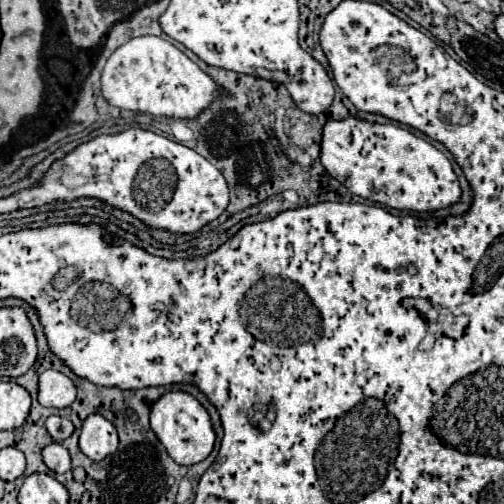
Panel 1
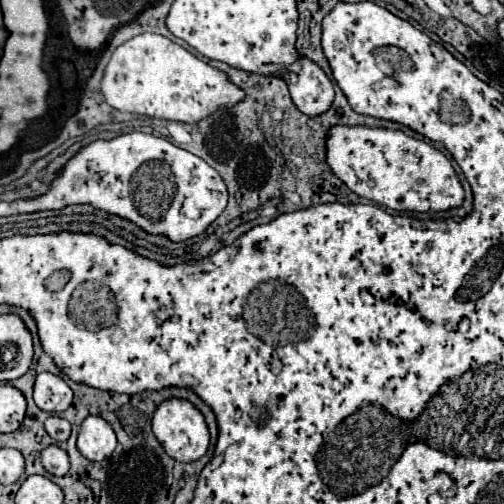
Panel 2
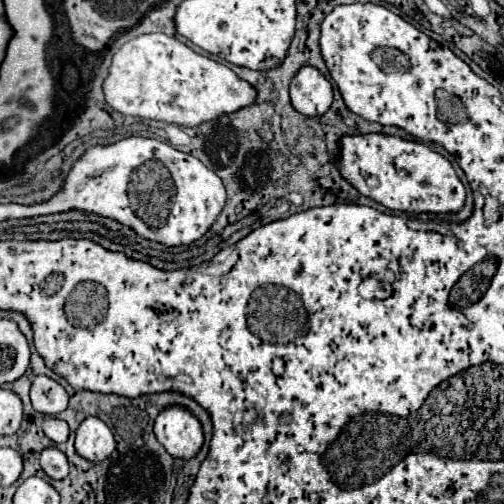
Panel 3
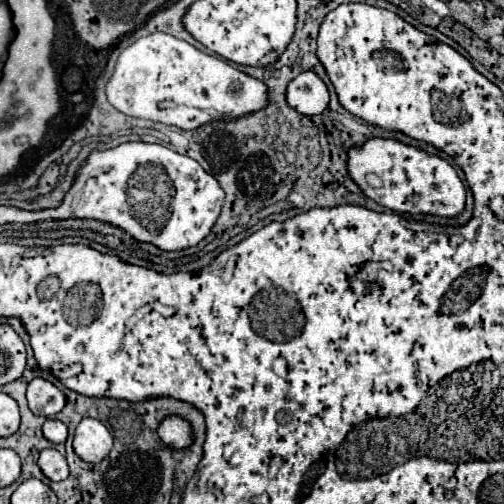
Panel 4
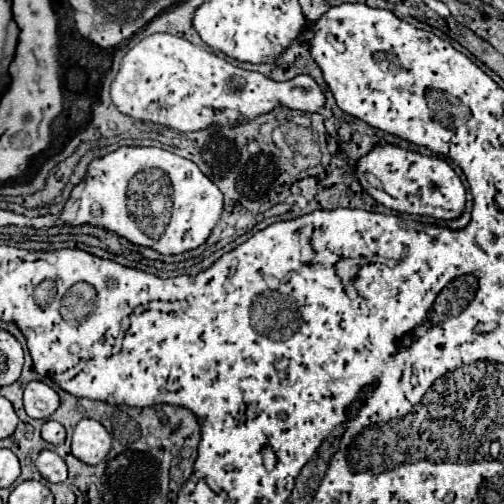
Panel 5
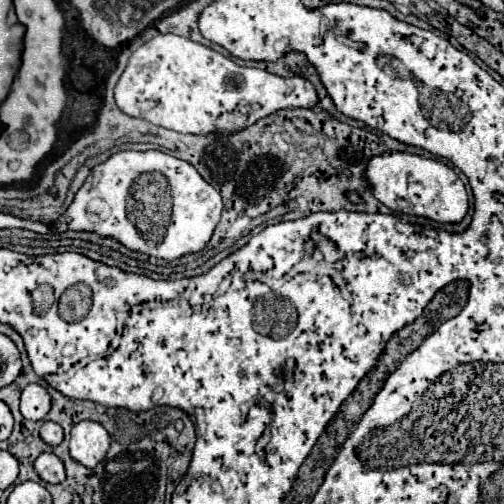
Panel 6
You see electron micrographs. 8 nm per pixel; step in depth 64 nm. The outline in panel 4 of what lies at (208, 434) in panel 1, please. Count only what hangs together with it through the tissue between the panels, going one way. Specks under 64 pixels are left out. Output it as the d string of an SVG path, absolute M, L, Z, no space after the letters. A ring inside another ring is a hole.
M166 416L160 422L158 436L170 448L188 448L188 444L192 444L192 428L188 428L184 420L176 420L176 416Z

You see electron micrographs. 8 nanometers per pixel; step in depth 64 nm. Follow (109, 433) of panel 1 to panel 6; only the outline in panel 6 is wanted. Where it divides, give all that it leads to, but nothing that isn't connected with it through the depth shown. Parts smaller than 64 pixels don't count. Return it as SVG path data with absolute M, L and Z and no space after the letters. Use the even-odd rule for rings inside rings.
M84 420L72 428L70 456L84 464L86 468L94 468L98 462L102 462L108 448L110 436L102 424Z

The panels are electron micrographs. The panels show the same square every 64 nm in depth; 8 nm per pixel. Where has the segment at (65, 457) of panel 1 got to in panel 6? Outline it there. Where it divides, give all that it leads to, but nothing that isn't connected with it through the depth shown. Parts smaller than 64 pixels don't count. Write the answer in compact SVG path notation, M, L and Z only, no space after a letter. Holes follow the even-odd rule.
M44 452L36 458L34 462L34 468L38 472L38 476L48 482L48 484L60 484L66 480L66 472L64 472L64 464L62 460L52 454L52 452Z

